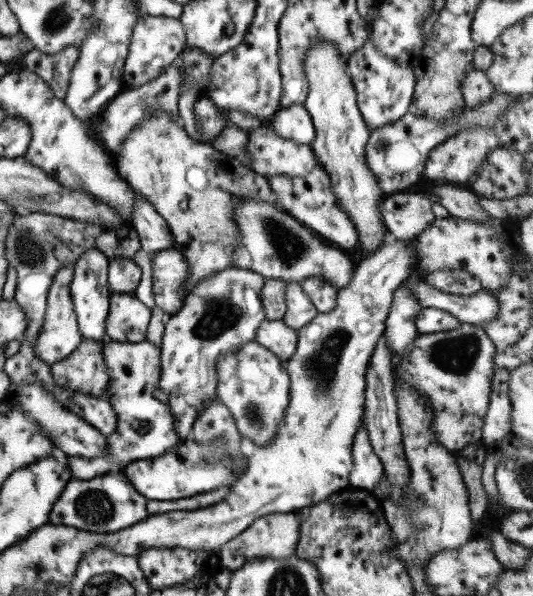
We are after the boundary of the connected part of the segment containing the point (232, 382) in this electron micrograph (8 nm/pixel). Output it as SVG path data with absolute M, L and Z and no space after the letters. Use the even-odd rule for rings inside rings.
M253 340L243 343L235 353L219 357L217 370L218 399L231 413L238 433L256 447L270 445L290 403L291 379L285 362Z

